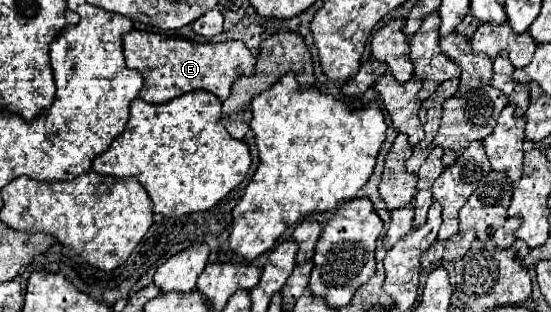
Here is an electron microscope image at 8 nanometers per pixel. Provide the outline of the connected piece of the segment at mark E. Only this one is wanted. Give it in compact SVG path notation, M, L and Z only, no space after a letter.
M130 30L122 36L122 48L128 68L138 70L146 78L146 84L140 90L140 98L148 104L164 104L192 90L206 90L220 100L226 100L232 82L240 76L250 76L256 64L256 58L240 40L220 44L196 44L184 38Z

